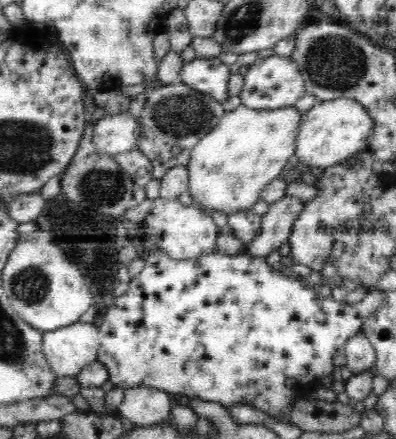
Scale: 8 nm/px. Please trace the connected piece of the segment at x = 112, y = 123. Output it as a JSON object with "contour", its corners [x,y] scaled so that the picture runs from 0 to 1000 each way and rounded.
{"contour":[[[323,251],[263,262],[232,282],[242,346],[298,353],[313,344],[348,342],[359,289]]]}

